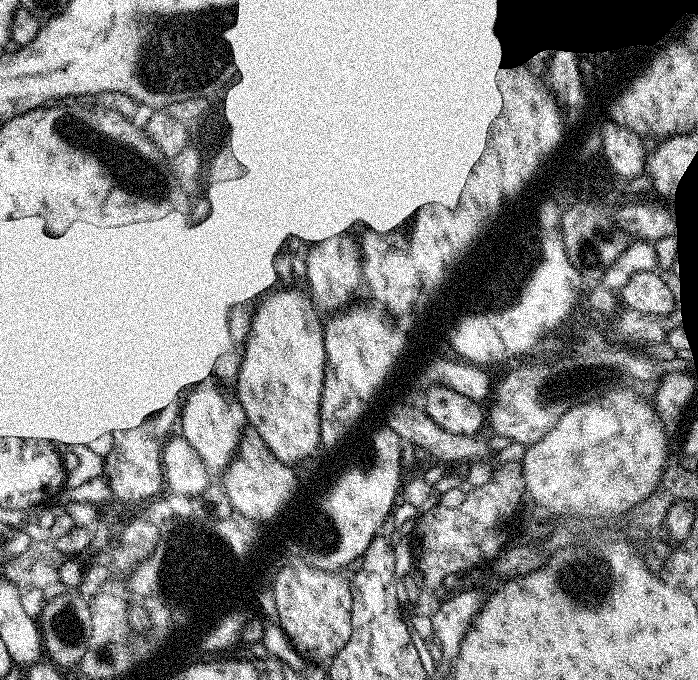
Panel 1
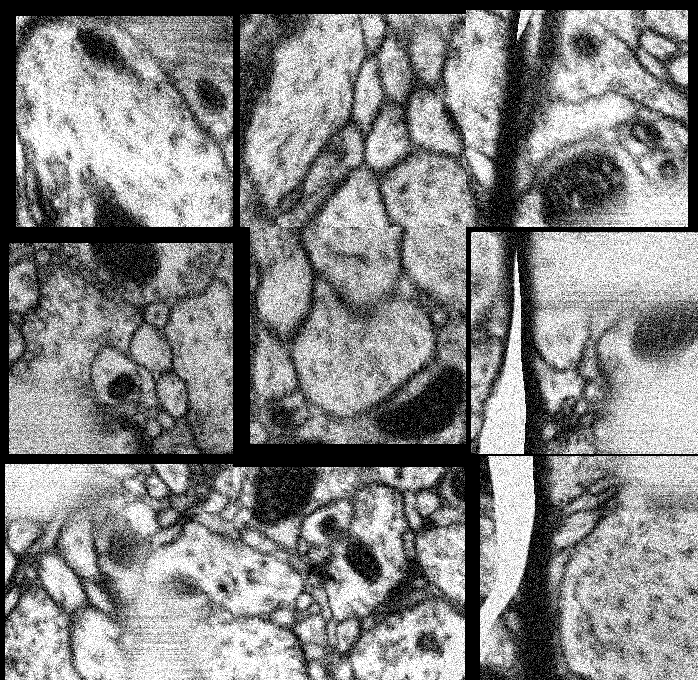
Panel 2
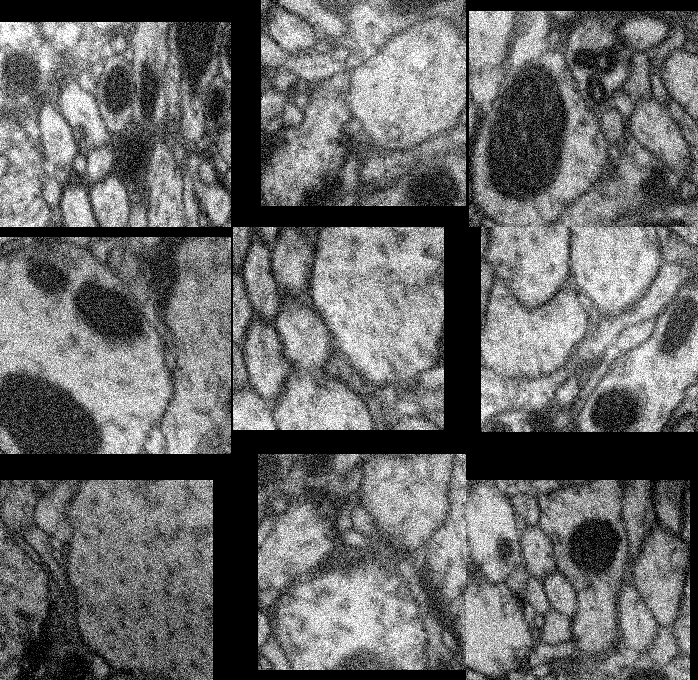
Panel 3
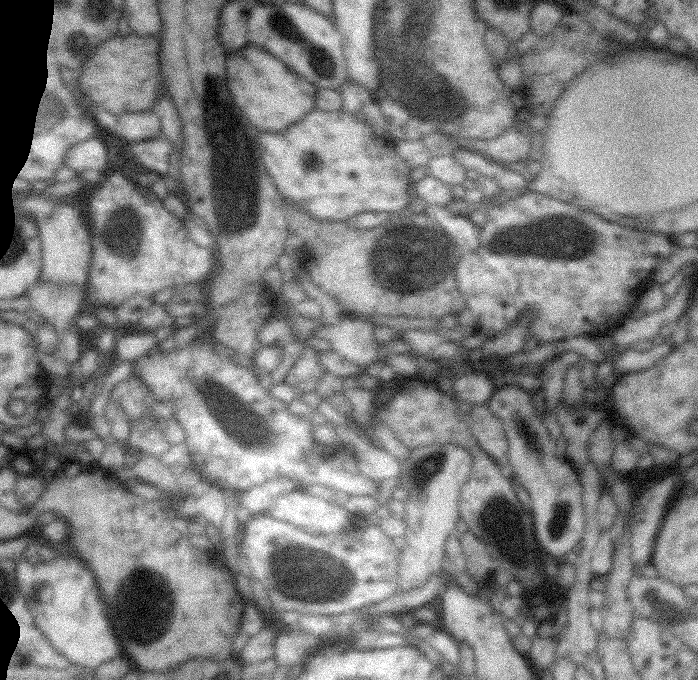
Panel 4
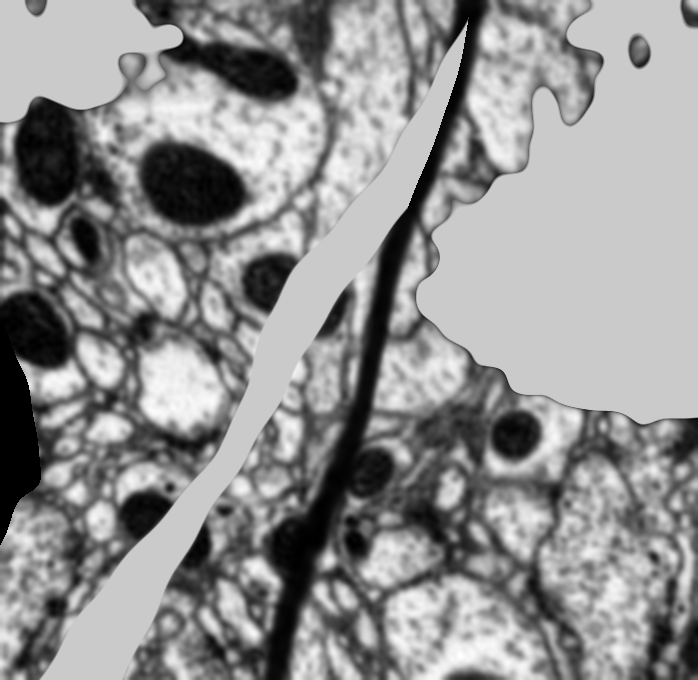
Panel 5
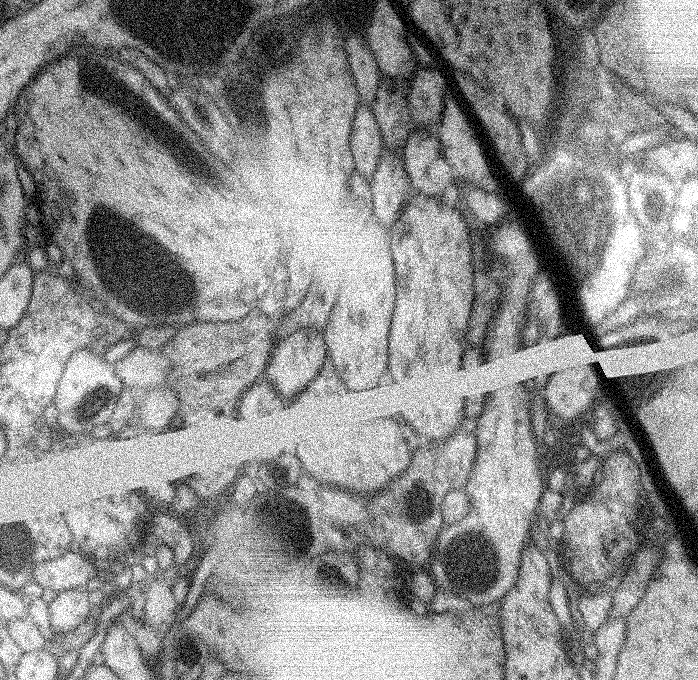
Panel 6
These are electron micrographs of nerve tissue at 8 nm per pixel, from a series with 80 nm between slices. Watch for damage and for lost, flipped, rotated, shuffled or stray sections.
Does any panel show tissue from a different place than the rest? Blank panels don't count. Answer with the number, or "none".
4

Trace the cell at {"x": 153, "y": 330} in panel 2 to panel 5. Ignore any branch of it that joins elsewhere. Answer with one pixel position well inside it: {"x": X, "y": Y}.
{"x": 218, "y": 314}

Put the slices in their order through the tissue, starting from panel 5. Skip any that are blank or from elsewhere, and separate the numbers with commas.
5, 3, 1, 6, 2

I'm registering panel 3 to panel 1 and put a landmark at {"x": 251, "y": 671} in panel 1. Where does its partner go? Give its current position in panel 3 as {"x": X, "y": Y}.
{"x": 335, "y": 572}

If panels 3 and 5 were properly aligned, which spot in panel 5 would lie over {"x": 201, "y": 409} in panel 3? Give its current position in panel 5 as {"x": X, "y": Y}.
{"x": 357, "y": 163}

